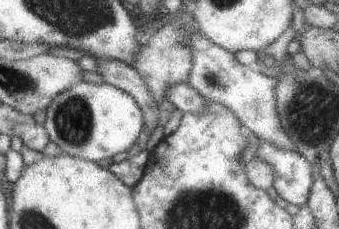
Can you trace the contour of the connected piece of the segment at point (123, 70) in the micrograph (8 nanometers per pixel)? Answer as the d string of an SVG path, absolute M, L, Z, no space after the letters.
M96 57L96 61L98 61L96 73L104 79L104 83L124 90L141 107L145 126L151 130L150 136L156 128L162 108L155 106L141 76L123 61L112 61L103 57Z

